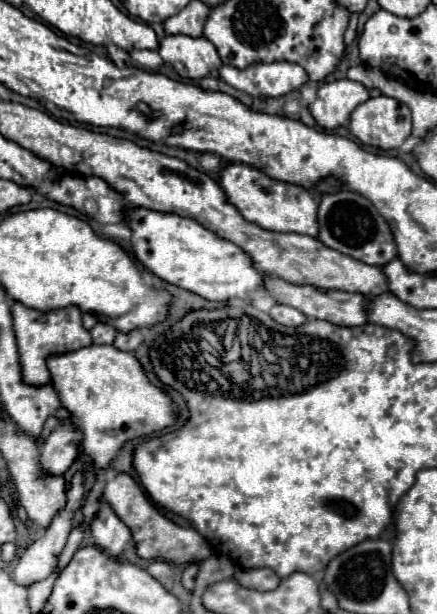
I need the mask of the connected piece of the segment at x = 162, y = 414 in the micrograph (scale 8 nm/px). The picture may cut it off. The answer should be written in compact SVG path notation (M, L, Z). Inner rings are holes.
M89 345L61 355L49 355L47 367L51 373L51 385L57 391L61 405L77 419L77 425L85 435L83 451L95 461L97 469L101 469L97 473L97 483L91 487L91 491L83 501L81 507L83 523L71 531L67 545L59 555L57 565L59 569L63 569L71 561L73 553L79 549L85 527L91 523L93 515L97 513L97 507L101 505L99 497L103 495L103 485L107 479L107 473L103 469L107 469L109 461L115 457L115 453L121 449L125 441L173 425L175 415L171 399L161 389L153 387L147 381L133 353L121 351L113 345Z

